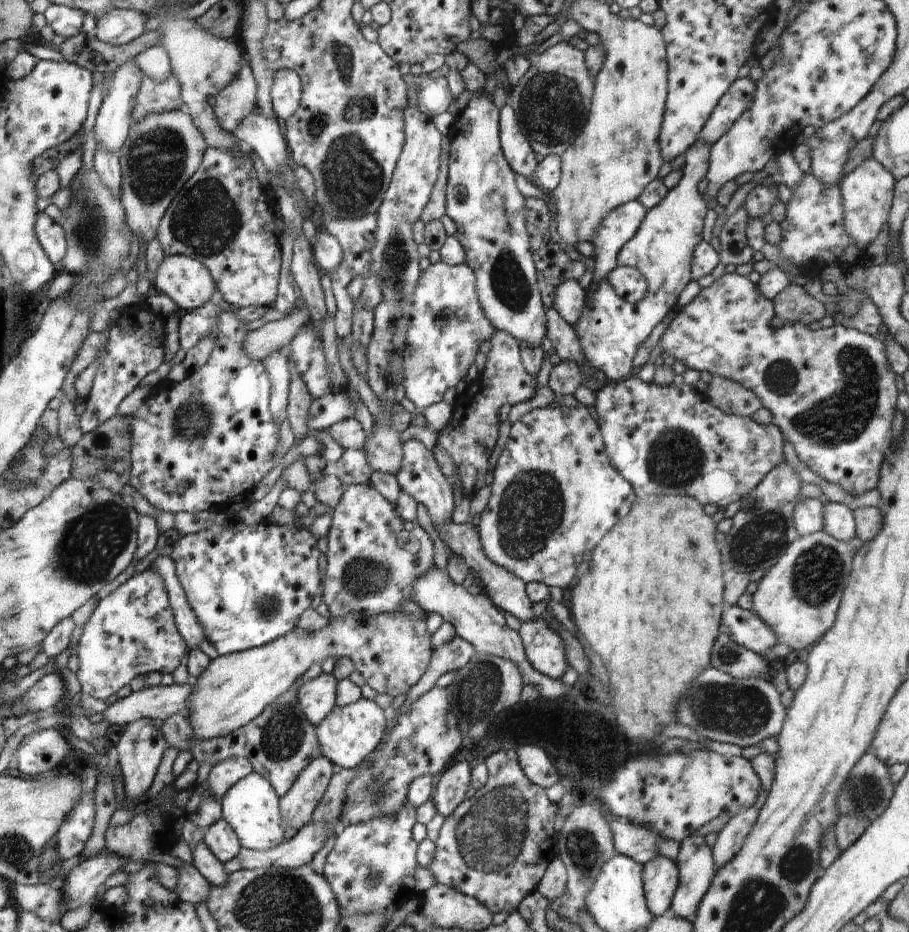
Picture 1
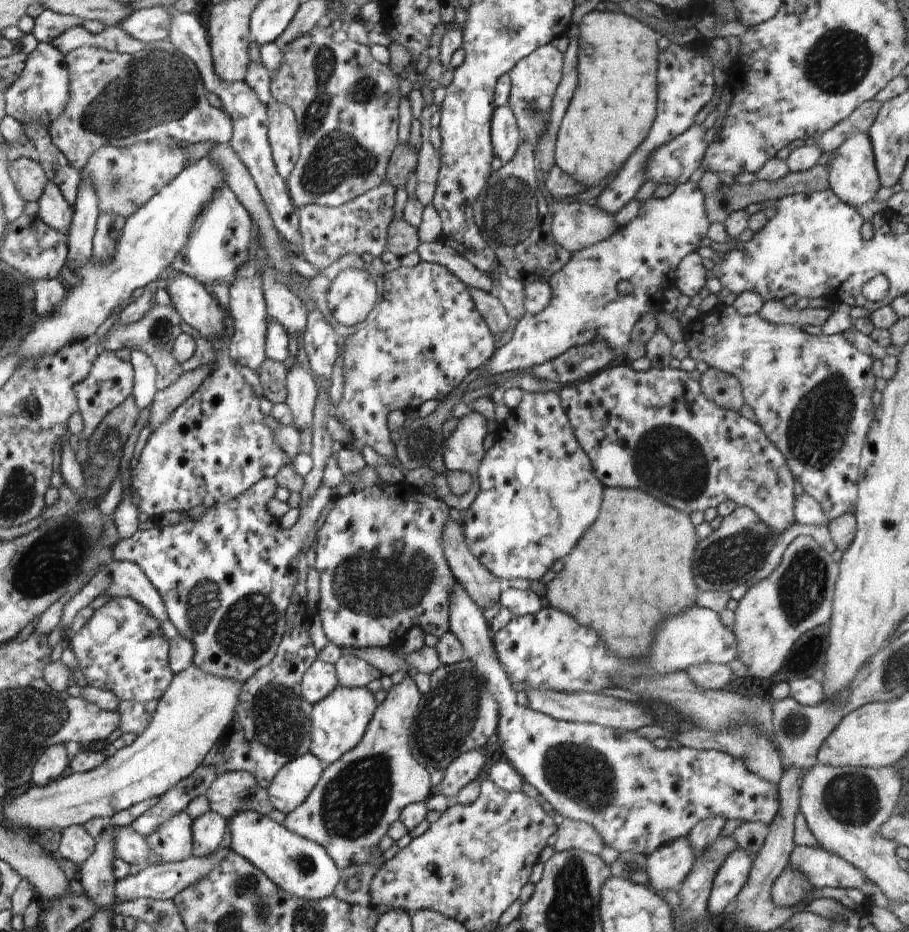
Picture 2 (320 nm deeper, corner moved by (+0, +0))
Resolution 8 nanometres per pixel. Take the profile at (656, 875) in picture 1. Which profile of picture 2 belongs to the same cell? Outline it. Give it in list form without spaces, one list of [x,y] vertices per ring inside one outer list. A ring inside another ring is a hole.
[[[688,837],[677,838],[656,848],[646,859],[650,888],[654,892],[678,888],[692,870],[696,857]]]

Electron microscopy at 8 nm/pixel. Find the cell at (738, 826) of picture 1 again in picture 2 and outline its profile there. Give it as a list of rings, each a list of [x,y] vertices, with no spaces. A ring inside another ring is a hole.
[[[738,848],[732,851],[724,864],[718,869],[708,897],[707,909],[709,914],[722,914],[724,908],[737,897],[746,884],[753,860],[744,850]]]

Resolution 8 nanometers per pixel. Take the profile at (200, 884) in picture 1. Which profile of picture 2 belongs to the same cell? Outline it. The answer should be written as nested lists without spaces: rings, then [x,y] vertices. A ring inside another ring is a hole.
[[[131,825],[116,829],[113,838],[116,859],[126,861],[132,866],[140,864],[143,869],[148,866],[151,848],[143,835],[135,831]]]

